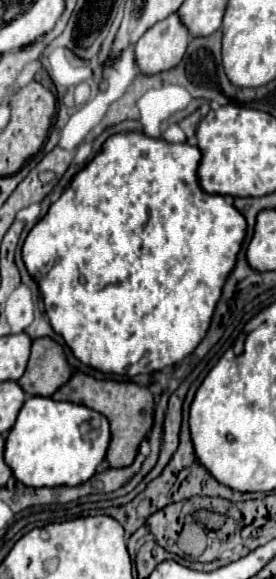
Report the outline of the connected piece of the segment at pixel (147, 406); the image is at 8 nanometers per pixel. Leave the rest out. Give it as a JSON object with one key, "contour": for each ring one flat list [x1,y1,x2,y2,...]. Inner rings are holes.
{"contour":[[74,372,70,376,70,380,52,394,52,398,88,406,88,408,92,408,92,410,96,410,96,412,100,412,102,416,108,418,108,422,110,422,110,446,108,446,106,460,108,460,108,464,112,468,130,466,136,452,138,452,136,442,146,438,146,434,152,428,154,398,152,398,148,388,142,388,142,386,138,386,134,382,96,380,94,376,88,376,84,372]]}

